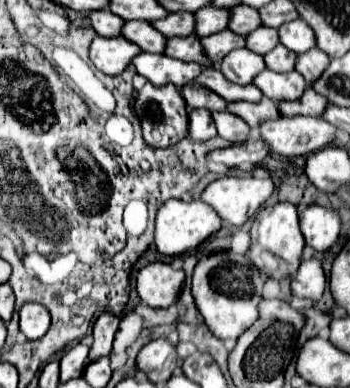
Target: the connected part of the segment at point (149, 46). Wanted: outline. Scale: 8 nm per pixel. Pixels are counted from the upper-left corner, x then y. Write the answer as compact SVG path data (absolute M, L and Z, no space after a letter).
M125 21L123 23L123 29L121 29L121 35L139 45L141 51L149 51L149 53L163 53L163 45L165 45L165 37L155 31L151 27L151 23L147 21Z

